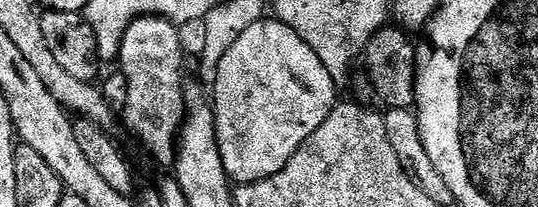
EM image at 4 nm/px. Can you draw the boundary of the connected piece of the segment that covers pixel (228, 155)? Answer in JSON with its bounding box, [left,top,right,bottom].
[212,20,339,184]

